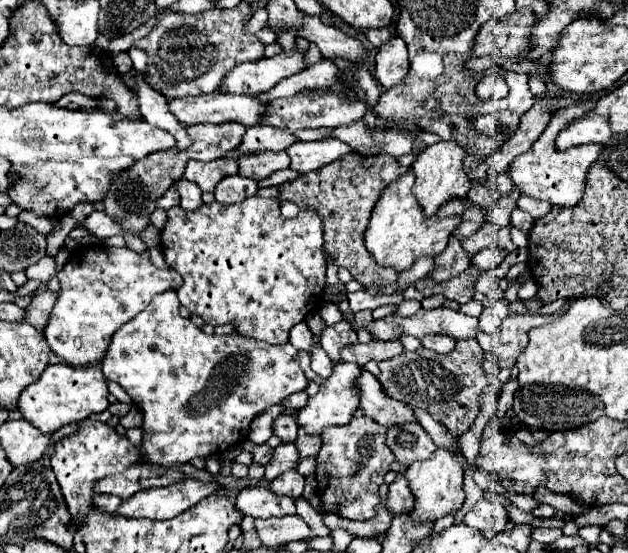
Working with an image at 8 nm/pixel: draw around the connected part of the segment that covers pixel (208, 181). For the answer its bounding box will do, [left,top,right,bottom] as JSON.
[185,156,239,192]

